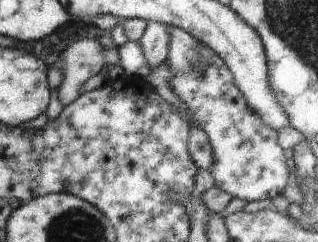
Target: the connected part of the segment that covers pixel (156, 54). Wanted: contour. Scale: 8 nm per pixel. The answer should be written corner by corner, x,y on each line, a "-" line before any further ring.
148,21
140,45
147,59
147,65
153,70
167,61
169,52
169,27
163,23

